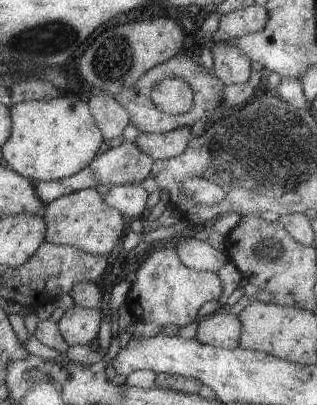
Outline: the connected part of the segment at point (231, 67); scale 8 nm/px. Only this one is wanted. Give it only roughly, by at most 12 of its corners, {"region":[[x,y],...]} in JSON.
{"region":[[219,35],[211,41],[213,75],[245,83],[251,63]]}

